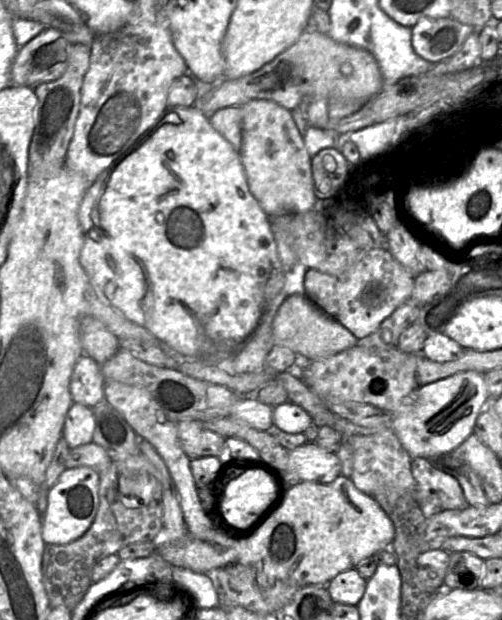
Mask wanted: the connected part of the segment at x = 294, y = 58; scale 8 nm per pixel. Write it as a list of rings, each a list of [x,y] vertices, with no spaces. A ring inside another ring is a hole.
[[[306,29],[298,40],[256,72],[237,79],[221,79],[206,98],[196,98],[194,106],[210,116],[219,109],[242,106],[250,100],[274,101],[293,110],[305,99],[314,97],[342,100],[369,100],[383,88],[383,77],[371,52],[333,40]]]

